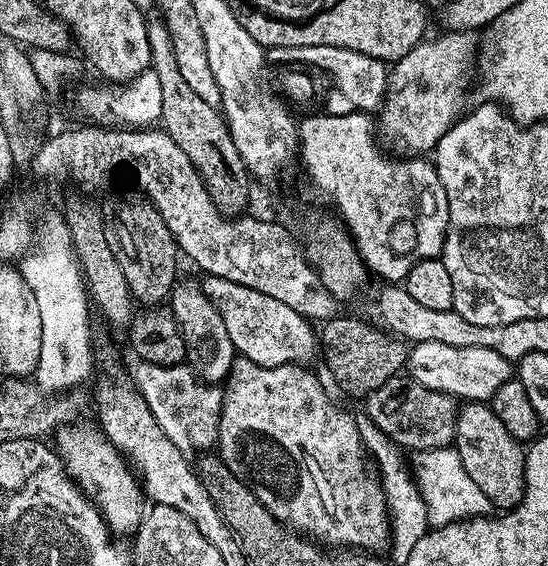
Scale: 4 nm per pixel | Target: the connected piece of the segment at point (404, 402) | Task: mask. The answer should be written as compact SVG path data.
M396 376L385 380L365 399L367 418L379 429L382 437L407 452L436 450L451 446L455 441L456 399L445 392L433 392L417 384L409 376Z

